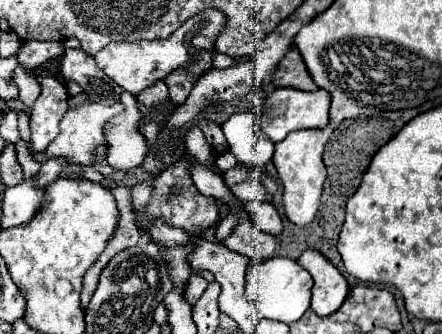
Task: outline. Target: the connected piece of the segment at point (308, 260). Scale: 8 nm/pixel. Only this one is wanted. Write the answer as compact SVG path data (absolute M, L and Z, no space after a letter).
M308 249L300 255L298 263L312 275L314 287L312 287L312 309L326 317L340 309L342 301L348 295L348 281L344 275L320 253L314 249Z

